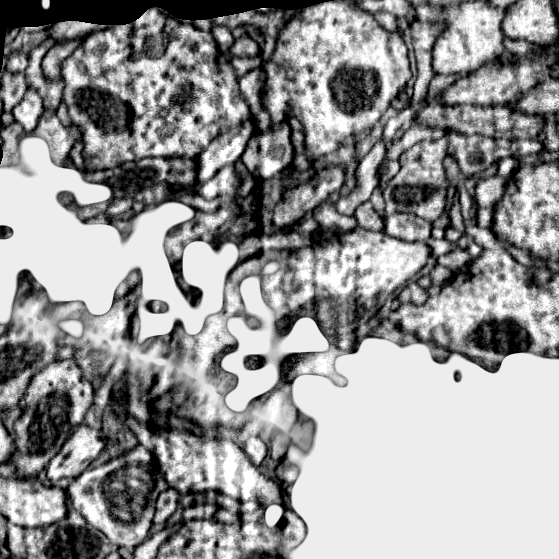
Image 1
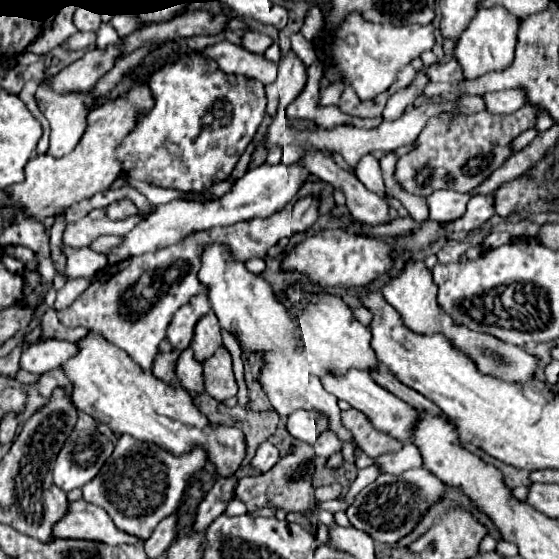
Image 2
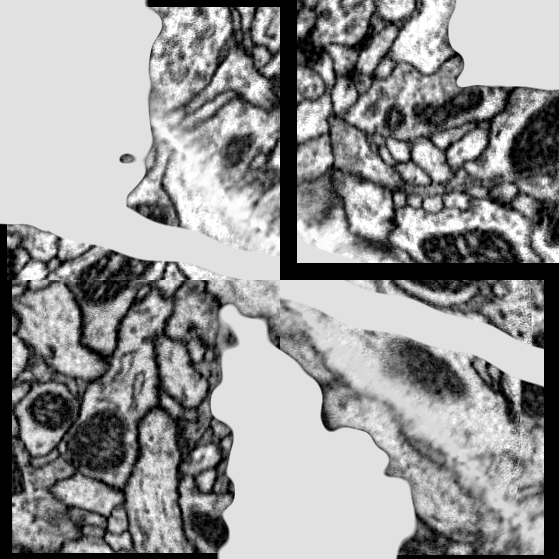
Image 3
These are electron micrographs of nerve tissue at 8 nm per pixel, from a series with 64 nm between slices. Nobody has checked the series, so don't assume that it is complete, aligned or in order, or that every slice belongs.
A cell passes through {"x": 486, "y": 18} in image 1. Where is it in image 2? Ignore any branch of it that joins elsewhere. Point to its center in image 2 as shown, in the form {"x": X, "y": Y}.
{"x": 488, "y": 46}

